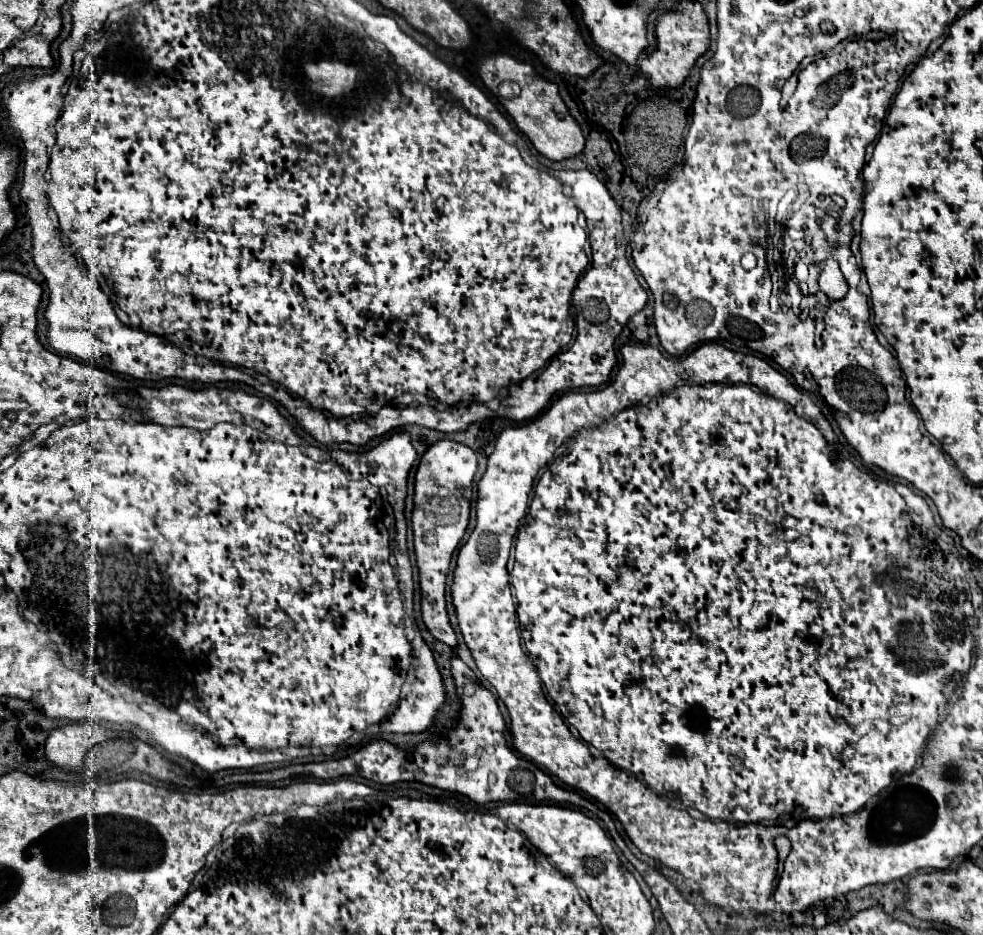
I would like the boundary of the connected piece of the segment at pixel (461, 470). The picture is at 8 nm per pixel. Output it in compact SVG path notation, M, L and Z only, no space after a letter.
M439 440L423 454L415 474L415 508L411 522L413 522L415 556L419 566L419 584L423 594L421 600L423 622L437 640L449 644L451 648L457 646L457 636L447 616L445 584L447 584L451 556L459 546L459 540L463 538L465 528L469 524L475 472L477 472L477 456L469 446L459 444L455 440Z

